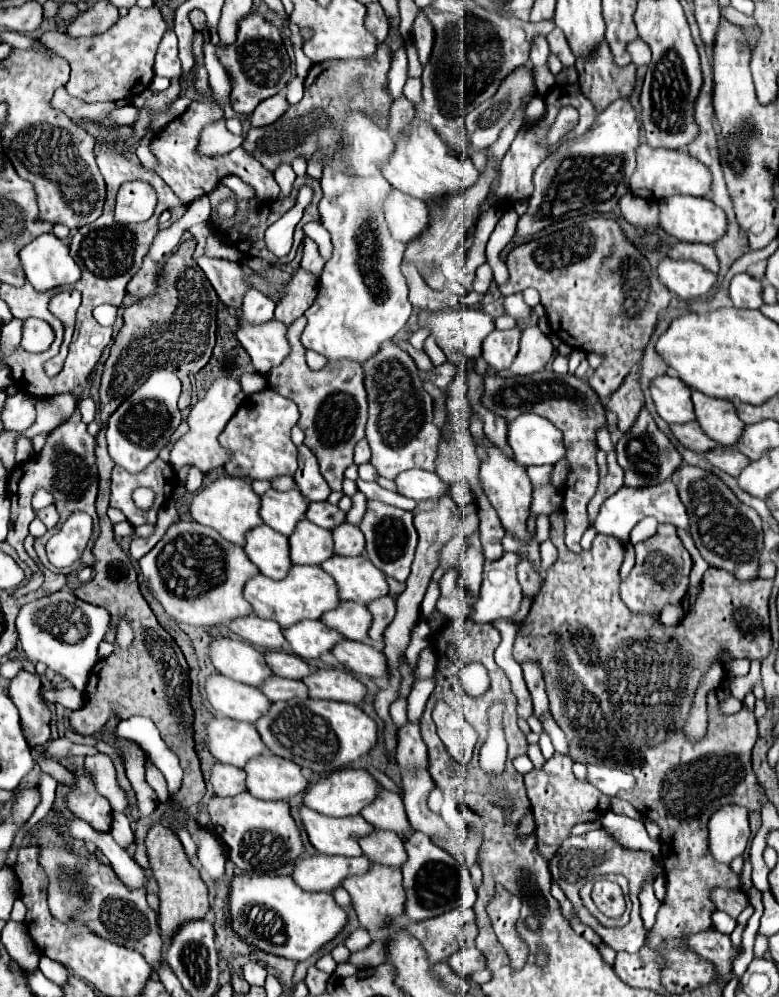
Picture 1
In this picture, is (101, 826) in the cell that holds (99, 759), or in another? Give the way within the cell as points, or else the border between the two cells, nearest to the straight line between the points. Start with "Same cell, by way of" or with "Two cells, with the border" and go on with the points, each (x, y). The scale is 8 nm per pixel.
Two cells, with the border (85, 765), (92, 773), (92, 778), (94, 778), (94, 784), (98, 792), (110, 801), (113, 812)

